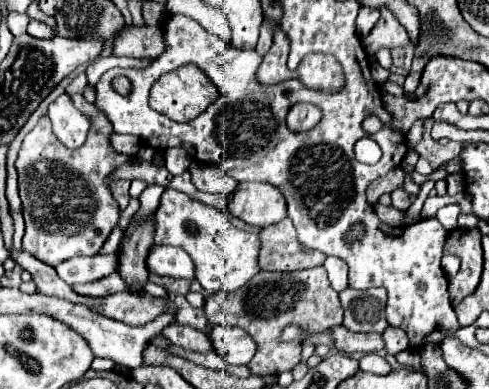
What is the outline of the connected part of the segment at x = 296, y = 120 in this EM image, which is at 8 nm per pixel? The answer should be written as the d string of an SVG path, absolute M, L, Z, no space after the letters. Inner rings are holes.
M296 104L290 108L286 120L292 132L308 132L322 120L322 110L314 104Z

